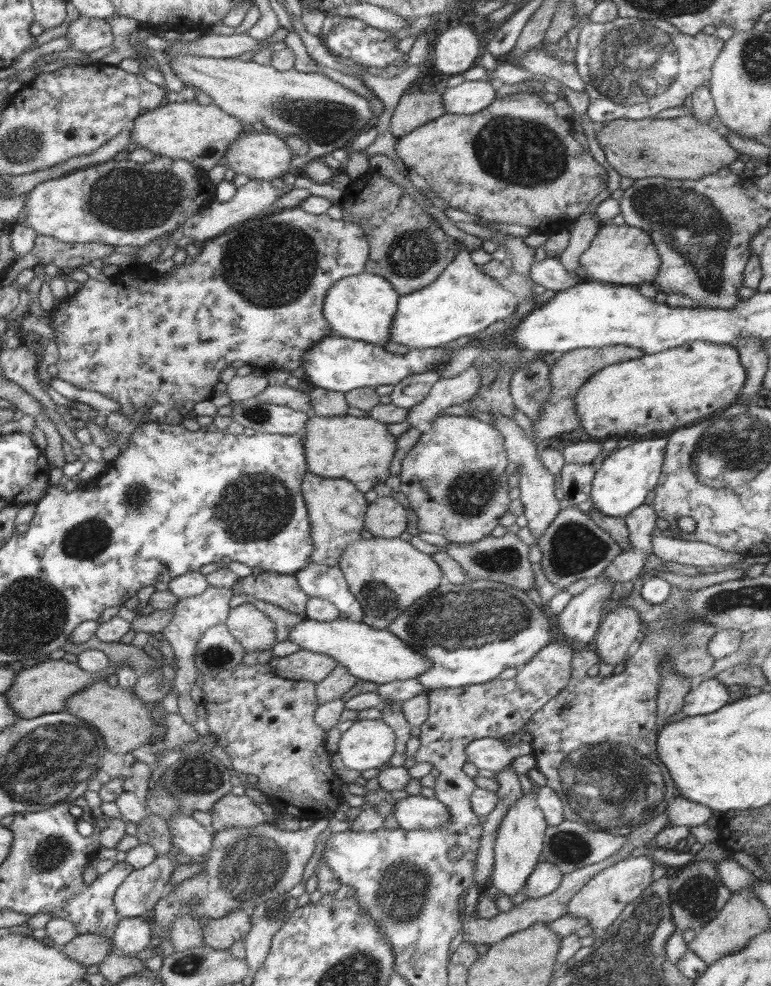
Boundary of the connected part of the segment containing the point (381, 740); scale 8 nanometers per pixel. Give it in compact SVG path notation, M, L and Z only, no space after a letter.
M360 720L342 734L337 754L350 771L371 775L386 765L395 754L395 739L394 730L383 720Z

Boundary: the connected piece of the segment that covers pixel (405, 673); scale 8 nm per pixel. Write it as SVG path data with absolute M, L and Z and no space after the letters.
M305 611L300 612L302 621L290 628L288 639L301 649L326 654L348 669L348 672L360 681L387 684L394 680L409 681L418 678L430 667L430 660L406 642L395 637L388 629L377 629L363 622L348 619L336 619L320 622L310 618Z

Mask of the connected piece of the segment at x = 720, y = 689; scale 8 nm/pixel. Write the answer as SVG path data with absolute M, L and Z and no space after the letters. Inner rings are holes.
M707 678L701 682L701 686L688 692L681 712L687 717L716 713L716 710L728 705L730 697L732 694L728 692L727 687L717 682L716 678Z

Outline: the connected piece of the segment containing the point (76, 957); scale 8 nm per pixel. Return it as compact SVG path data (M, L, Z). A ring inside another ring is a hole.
M82 934L76 935L67 945L64 945L61 952L68 956L73 962L78 962L84 968L92 965L100 965L106 955L112 952L111 938L106 938L102 934Z

